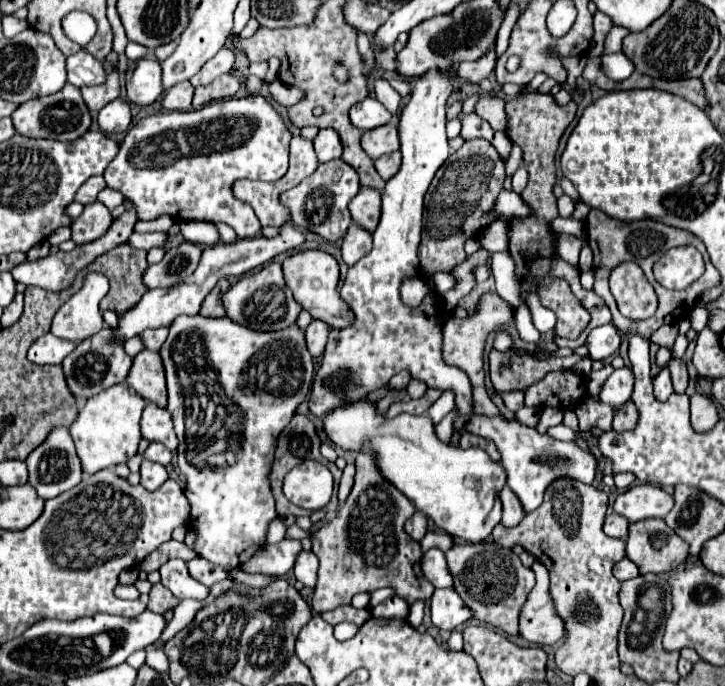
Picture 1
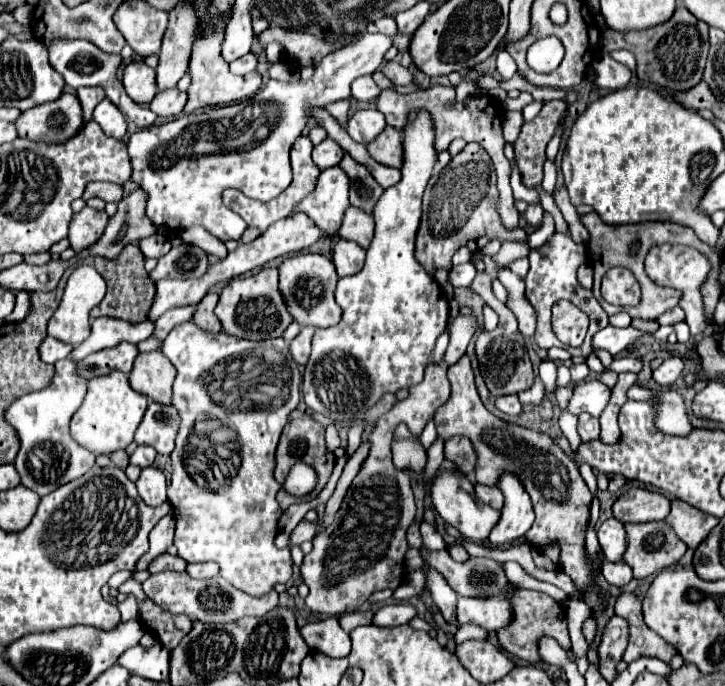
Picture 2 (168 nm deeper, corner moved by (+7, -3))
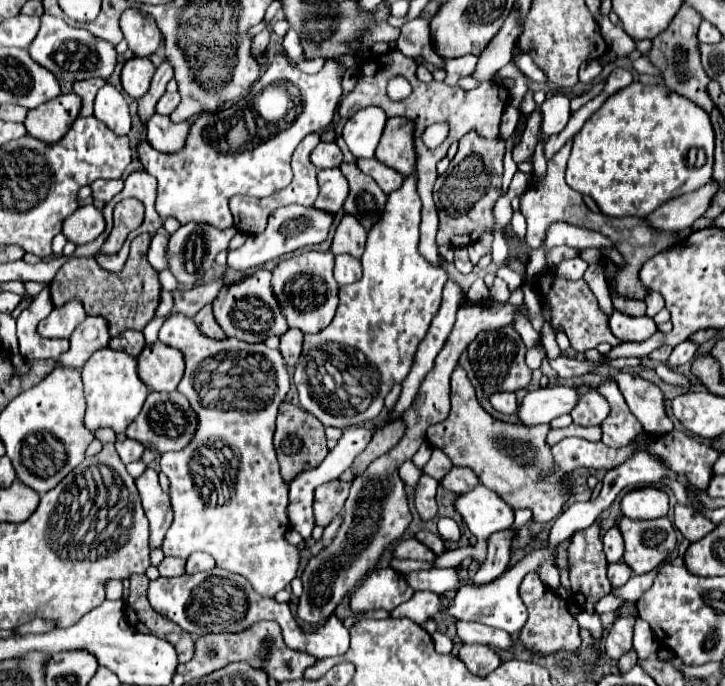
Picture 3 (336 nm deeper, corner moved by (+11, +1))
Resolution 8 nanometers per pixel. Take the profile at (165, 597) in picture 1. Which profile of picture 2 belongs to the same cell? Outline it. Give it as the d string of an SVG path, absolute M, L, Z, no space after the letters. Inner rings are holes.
M129 578L125 584L119 586L119 592L131 592L137 596L139 602L139 620L143 626L155 634L155 638L167 648L173 650L183 636L187 636L193 628L193 622L187 616L173 616L171 612L165 612L163 608L157 608L157 604L149 602L145 596L141 584L133 578Z

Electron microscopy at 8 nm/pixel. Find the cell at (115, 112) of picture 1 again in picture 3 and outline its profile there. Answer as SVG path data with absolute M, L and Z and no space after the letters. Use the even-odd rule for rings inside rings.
M105 84L95 98L95 116L107 124L117 136L125 136L131 130L131 116L125 98L111 84Z

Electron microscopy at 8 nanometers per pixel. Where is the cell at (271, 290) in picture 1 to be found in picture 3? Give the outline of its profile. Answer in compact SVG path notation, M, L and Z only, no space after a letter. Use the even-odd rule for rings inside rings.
M259 268L255 274L221 288L217 300L213 300L213 314L217 318L217 324L223 328L227 336L243 342L265 342L269 336L283 334L289 328L285 316L281 316L281 308L275 300L269 282L271 272Z

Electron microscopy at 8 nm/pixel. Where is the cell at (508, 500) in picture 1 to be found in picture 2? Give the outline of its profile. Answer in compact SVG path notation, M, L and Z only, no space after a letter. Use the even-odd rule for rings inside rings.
M477 482L477 484L475 484L475 494L477 494L477 498L479 498L481 502L485 502L485 504L497 508L497 510L503 508L503 494L501 494L499 488L485 486L485 484L479 484L479 482Z

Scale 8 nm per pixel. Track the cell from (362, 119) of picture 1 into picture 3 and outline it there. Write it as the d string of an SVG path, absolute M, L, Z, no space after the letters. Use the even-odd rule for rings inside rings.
M367 106L355 112L343 126L343 140L355 158L373 158L377 142L385 126L385 112L377 106Z

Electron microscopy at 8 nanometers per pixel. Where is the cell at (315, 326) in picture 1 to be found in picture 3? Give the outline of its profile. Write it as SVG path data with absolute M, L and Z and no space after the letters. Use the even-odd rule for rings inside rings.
M289 328L283 336L281 336L281 354L287 362L287 366L295 366L295 362L301 356L301 346L303 346L303 334L295 328Z

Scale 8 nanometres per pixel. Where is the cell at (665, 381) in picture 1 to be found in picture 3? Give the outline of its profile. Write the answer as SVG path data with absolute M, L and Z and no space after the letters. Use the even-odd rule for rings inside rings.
M681 342L681 344L677 344L675 348L673 348L673 352L671 352L671 356L669 356L669 360L667 360L667 364L671 366L671 368L679 368L679 366L683 366L683 364L687 364L687 362L691 362L693 358L695 358L695 352L697 352L697 344L693 344L693 342Z

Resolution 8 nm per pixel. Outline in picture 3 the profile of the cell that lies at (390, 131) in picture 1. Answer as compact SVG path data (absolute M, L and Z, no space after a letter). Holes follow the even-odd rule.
M389 118L375 158L403 176L413 174L417 160L413 148L413 122L407 118Z

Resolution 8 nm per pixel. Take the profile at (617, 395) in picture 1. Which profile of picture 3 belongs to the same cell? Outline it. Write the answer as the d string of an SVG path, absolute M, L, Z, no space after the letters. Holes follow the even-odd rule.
M555 384L555 386L539 388L525 396L517 414L519 414L521 424L527 424L527 426L535 426L543 422L549 424L553 418L561 414L571 414L579 398L581 394L577 386Z

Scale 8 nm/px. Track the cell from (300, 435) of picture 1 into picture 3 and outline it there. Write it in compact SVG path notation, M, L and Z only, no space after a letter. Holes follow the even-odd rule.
M283 402L277 414L277 430L275 430L275 450L277 450L277 460L281 466L281 476L289 484L297 474L317 468L329 448L325 440L325 426L309 412L305 412L299 406L293 406L291 402Z

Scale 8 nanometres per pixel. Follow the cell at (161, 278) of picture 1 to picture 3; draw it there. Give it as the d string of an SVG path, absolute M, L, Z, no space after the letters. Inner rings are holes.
M193 222L181 226L175 234L171 234L169 238L169 246L167 246L167 264L169 264L169 272L177 278L179 284L183 286L193 286L203 274L205 270L211 268L211 264L215 262L215 256L217 252L221 250L227 250L227 244L229 240L237 234L237 228L225 228L225 230L219 230L219 228L211 228L207 224L201 224L201 228Z

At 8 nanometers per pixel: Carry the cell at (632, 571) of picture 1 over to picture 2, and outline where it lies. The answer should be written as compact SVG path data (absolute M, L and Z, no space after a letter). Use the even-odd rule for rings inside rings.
M603 562L601 574L609 584L619 586L619 588L627 586L631 582L631 578L633 578L633 572L625 562L615 562L615 564L613 562Z

